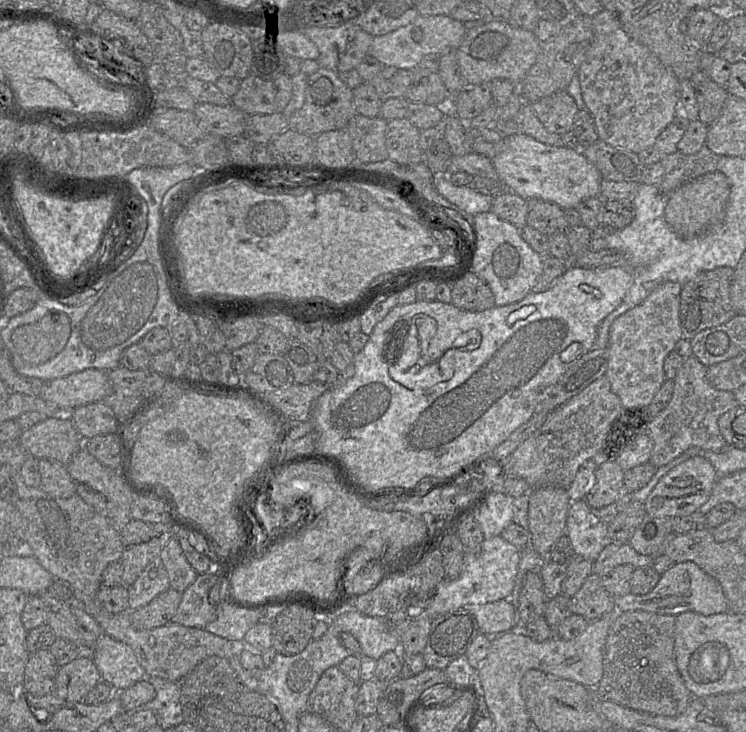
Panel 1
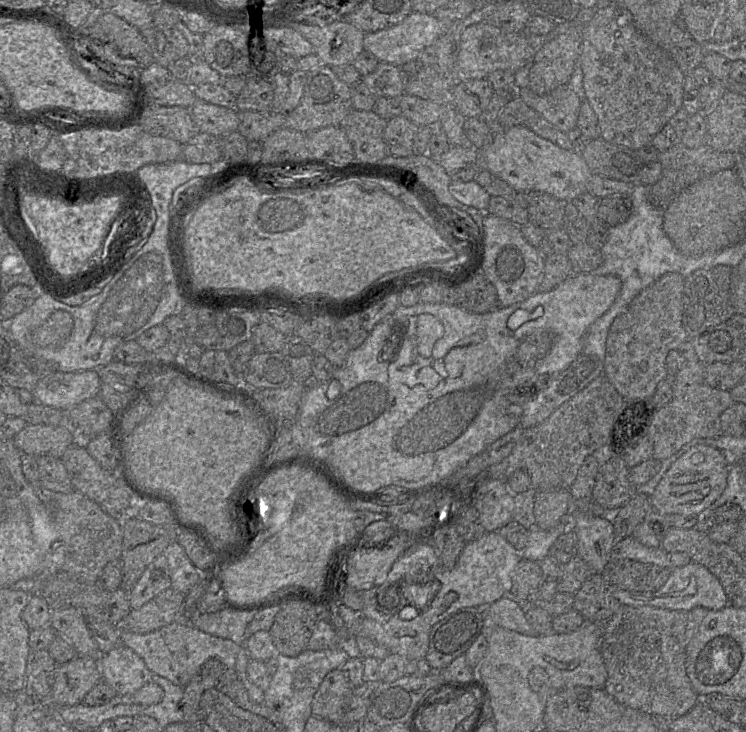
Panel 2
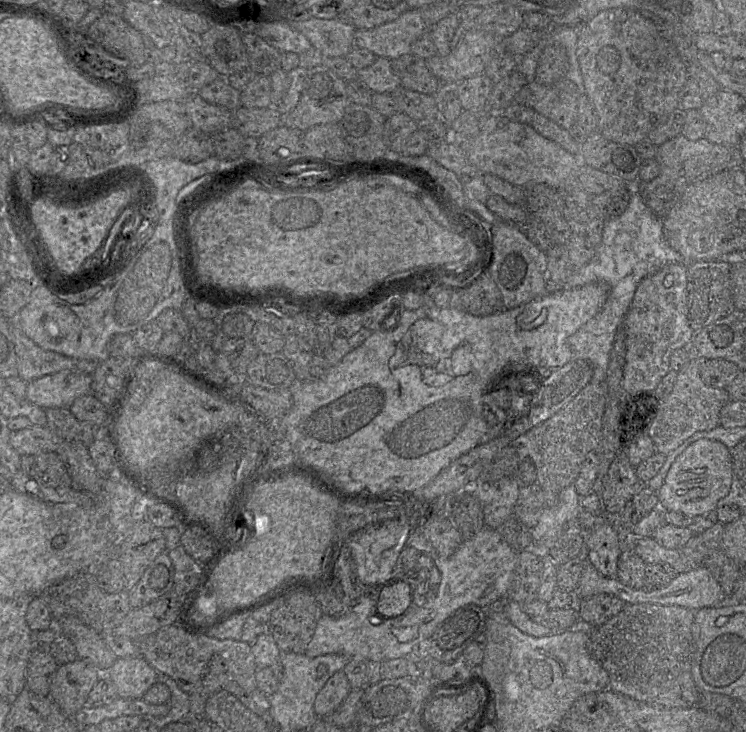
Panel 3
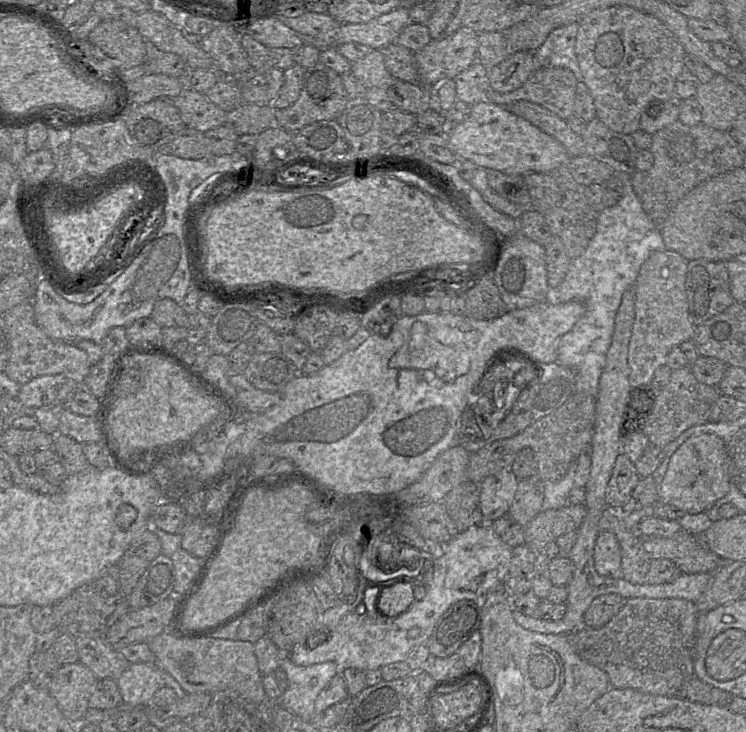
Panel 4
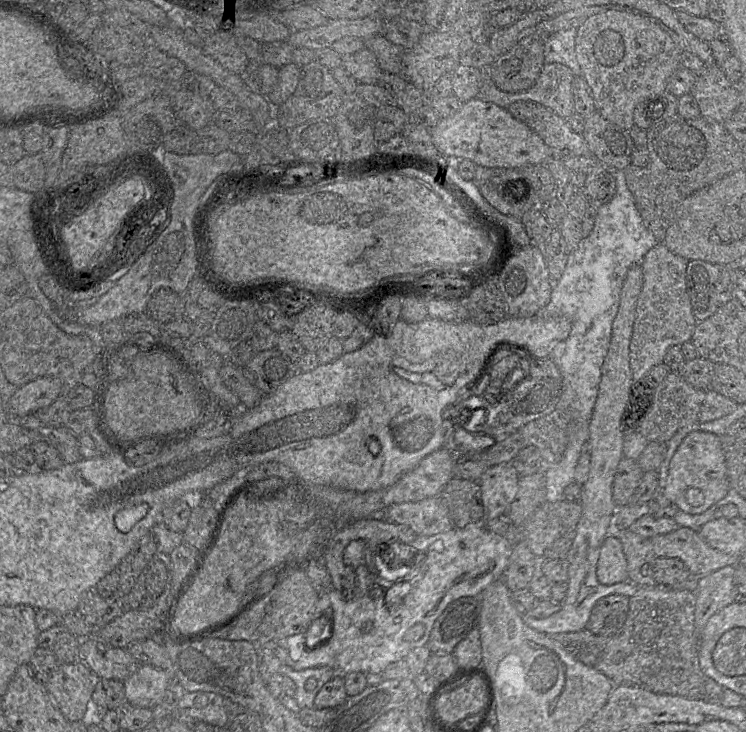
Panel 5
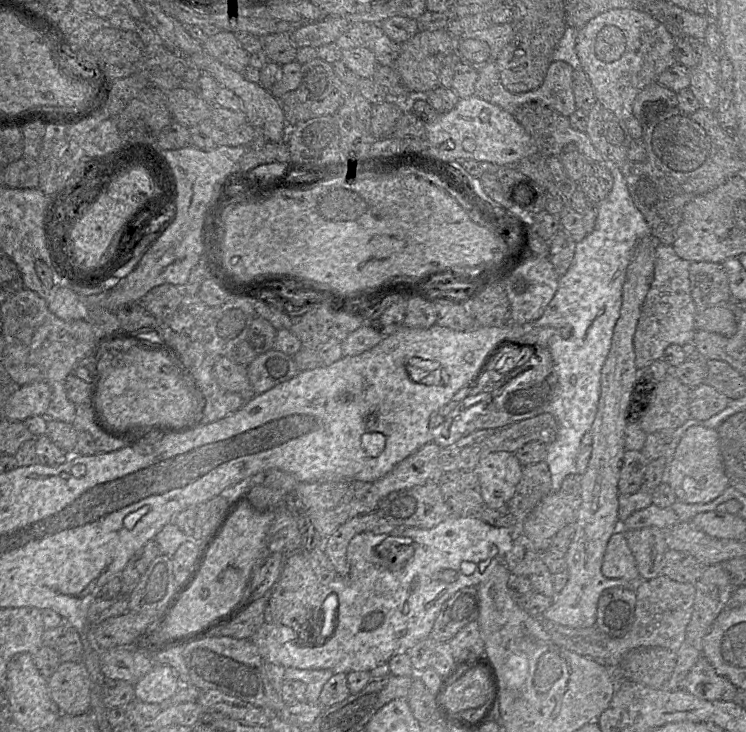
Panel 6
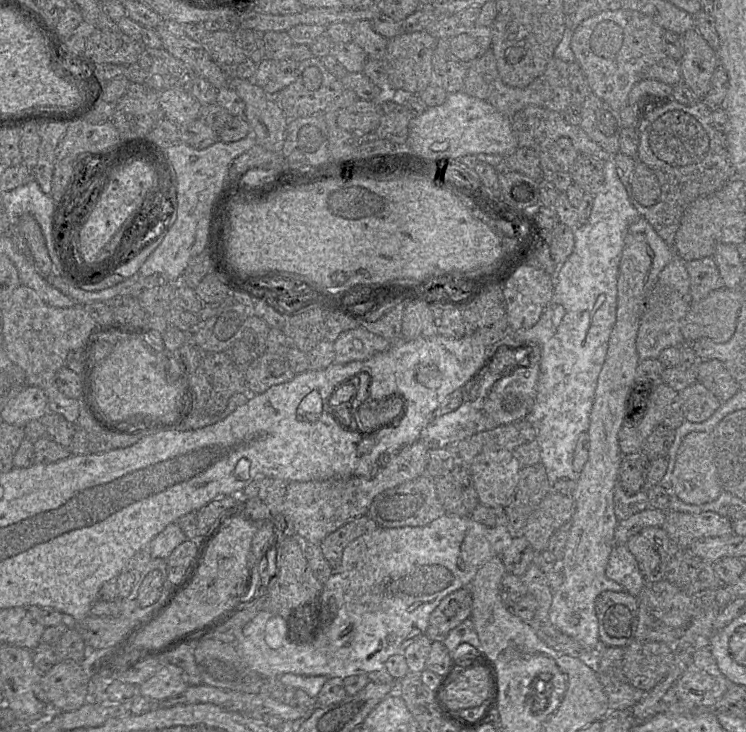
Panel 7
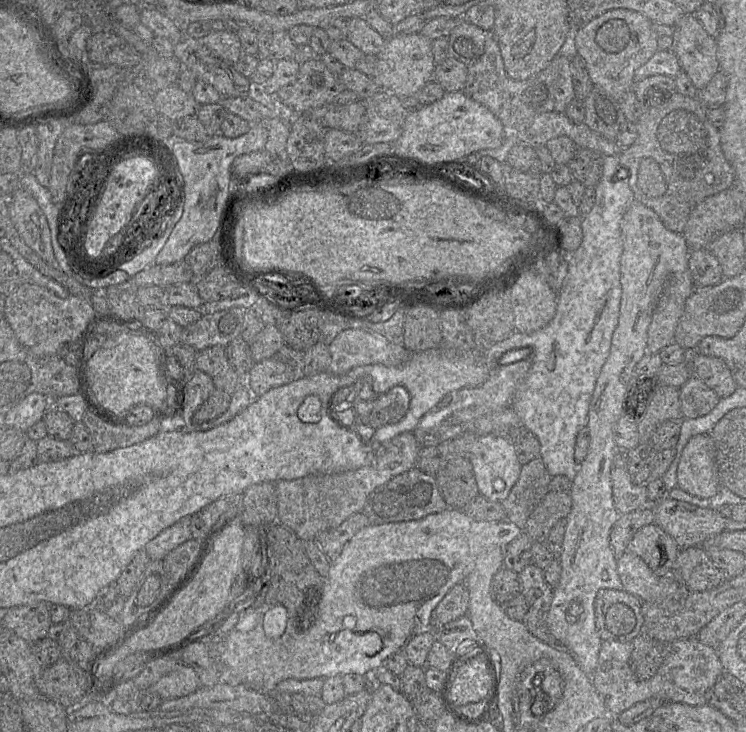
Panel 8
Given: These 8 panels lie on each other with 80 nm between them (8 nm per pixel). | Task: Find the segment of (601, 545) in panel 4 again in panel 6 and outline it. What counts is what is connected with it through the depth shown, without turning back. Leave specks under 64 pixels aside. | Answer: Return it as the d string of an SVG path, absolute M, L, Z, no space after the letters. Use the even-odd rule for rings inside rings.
M621 529L614 532L608 541L601 572L608 579L625 580L633 585L641 580L625 532Z

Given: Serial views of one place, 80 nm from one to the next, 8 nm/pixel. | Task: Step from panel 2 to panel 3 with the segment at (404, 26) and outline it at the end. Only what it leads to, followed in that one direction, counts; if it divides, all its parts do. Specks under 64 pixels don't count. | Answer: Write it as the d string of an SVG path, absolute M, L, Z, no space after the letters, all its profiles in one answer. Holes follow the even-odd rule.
M408 8L394 21L372 29L356 29L353 47L367 49L376 57L394 60L411 53L412 44L428 30L420 10Z

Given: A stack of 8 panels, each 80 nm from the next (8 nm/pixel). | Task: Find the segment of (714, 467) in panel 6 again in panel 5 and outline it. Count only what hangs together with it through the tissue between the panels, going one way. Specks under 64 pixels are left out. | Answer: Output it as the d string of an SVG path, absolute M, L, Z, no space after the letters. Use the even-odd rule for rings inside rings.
M703 431L688 434L675 451L662 491L688 514L701 514L724 498L730 489L726 459L719 436Z

